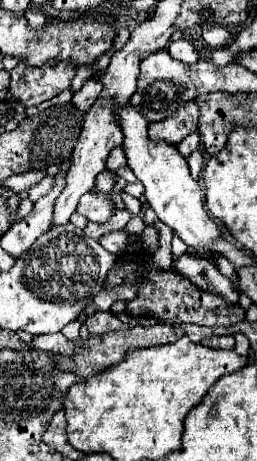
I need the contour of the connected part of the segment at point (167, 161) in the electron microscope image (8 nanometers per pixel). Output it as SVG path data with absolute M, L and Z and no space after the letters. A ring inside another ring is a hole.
M125 105L115 111L117 121L123 131L123 151L127 157L127 165L135 173L135 177L145 187L145 199L149 207L157 213L157 217L167 223L185 245L195 247L197 251L211 255L211 245L221 237L217 225L209 219L203 207L203 191L199 183L191 177L187 159L177 151L177 145L167 141L153 141L147 133L149 119L133 105Z

